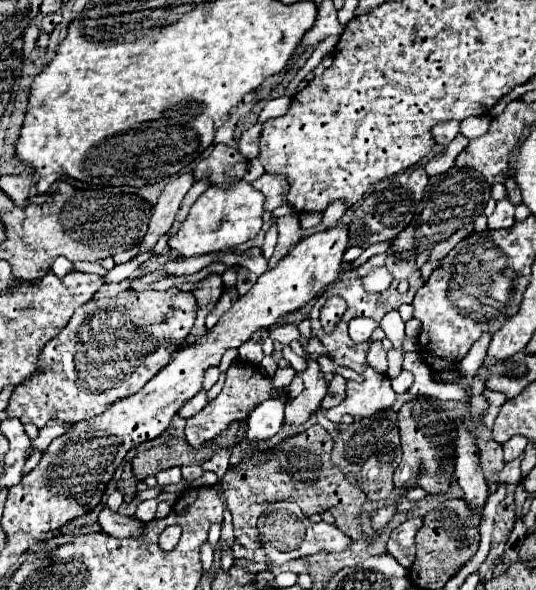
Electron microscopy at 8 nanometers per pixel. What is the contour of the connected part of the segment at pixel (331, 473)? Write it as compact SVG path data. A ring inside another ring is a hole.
M315 424L307 432L283 440L273 450L259 452L255 448L255 454L247 462L227 470L225 478L221 480L221 486L225 488L227 508L233 514L235 538L243 548L261 546L259 536L255 534L255 524L271 502L281 502L281 500L297 502L305 516L331 512L333 516L339 516L335 518L339 530L343 530L353 540L361 538L359 512L365 502L365 494L353 484L349 484L343 472L331 464L331 450L333 450L333 440L329 432L323 426Z

